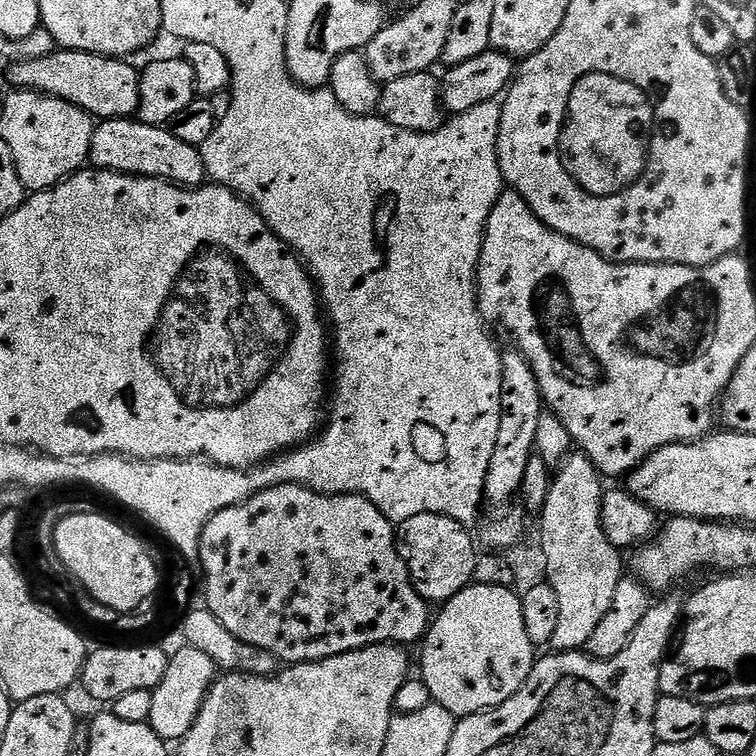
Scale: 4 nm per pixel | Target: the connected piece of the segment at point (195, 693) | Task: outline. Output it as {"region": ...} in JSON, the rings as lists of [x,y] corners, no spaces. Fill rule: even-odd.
{"region":[[[180,646],[176,653],[173,651],[168,658],[166,674],[162,674],[162,682],[158,682],[158,686],[151,691],[147,724],[154,730],[154,734],[158,734],[165,742],[183,740],[198,718],[202,702],[217,676],[218,669],[210,654],[202,654],[202,650],[191,646]]]}

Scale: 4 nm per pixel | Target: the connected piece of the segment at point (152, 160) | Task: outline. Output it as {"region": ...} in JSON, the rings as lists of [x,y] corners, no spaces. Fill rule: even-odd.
{"region":[[[136,118],[100,120],[92,130],[88,159],[100,170],[124,172],[127,176],[155,176],[181,186],[206,176],[197,145],[182,142],[167,127],[141,124]]]}

